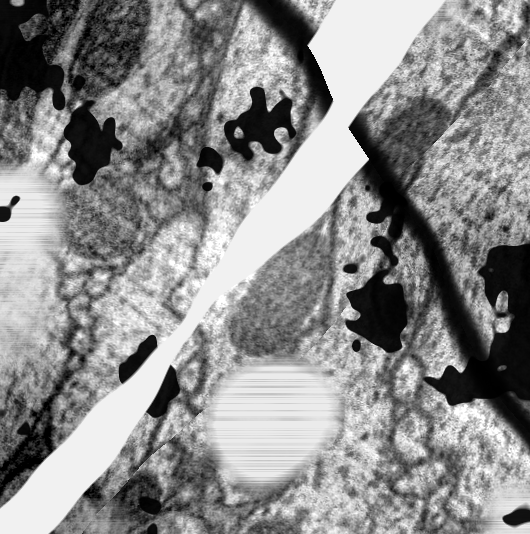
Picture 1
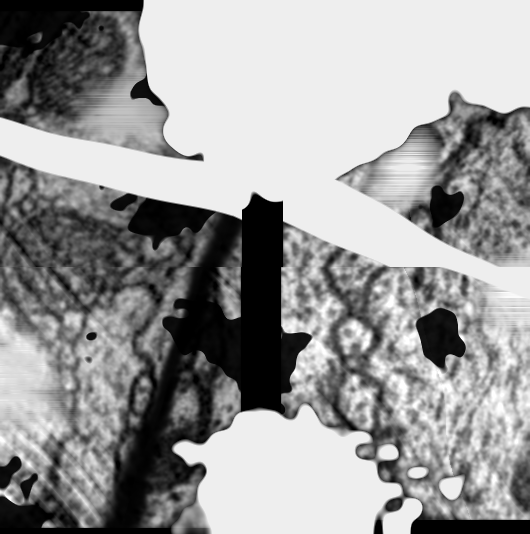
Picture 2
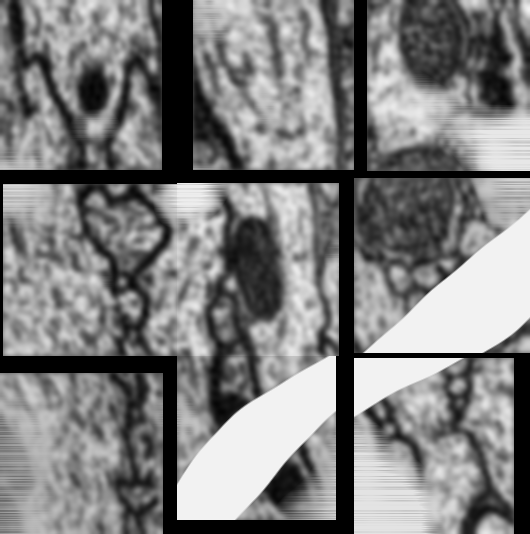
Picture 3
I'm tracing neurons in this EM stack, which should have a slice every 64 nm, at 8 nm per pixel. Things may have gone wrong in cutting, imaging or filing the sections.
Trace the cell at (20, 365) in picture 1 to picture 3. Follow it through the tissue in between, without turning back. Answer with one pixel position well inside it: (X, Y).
(507, 408)

